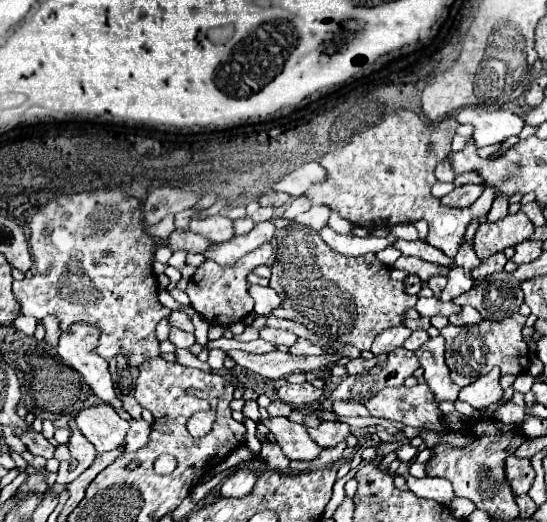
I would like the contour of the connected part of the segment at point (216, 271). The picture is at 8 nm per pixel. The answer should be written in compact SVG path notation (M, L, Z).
M264 243L262 247L254 249L252 253L248 253L246 257L242 257L234 267L220 267L214 261L204 261L196 273L192 275L192 279L188 281L188 297L192 301L192 307L210 323L210 325L232 325L236 321L240 321L242 317L246 317L248 313L252 313L254 309L254 299L248 293L248 281L246 275L250 271L254 271L260 265L266 265L266 261L272 255L272 245Z

